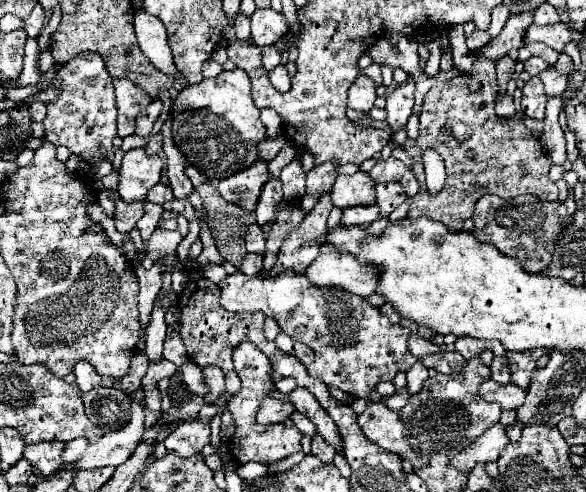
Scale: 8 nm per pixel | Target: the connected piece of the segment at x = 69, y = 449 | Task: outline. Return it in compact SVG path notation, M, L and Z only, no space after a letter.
M79 437L79 439L75 439L75 441L69 441L67 445L65 445L65 453L63 453L63 459L67 461L67 463L73 463L73 461L77 461L81 455L83 455L83 451L89 447L89 441L85 439L85 437Z

